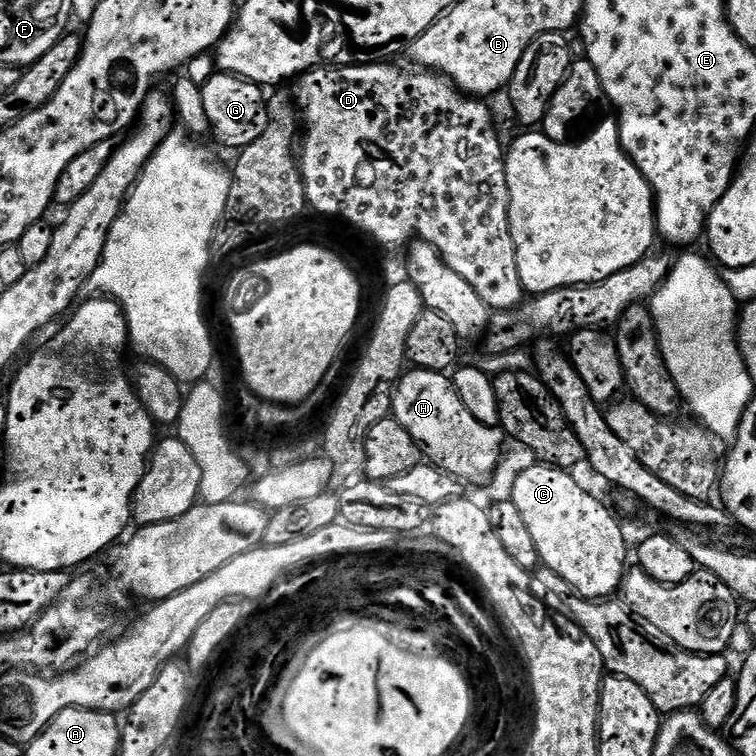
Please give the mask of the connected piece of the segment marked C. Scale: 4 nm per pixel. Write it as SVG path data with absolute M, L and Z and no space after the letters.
M532 462L529 468L524 468L516 476L512 484L510 499L534 538L534 546L538 550L541 565L572 587L577 596L584 596L587 600L607 600L615 597L620 591L620 583L624 581L624 574L630 567L630 544L624 537L624 528L619 524L617 513L608 508L596 496L591 496L578 481L571 471L555 468L549 464Z

